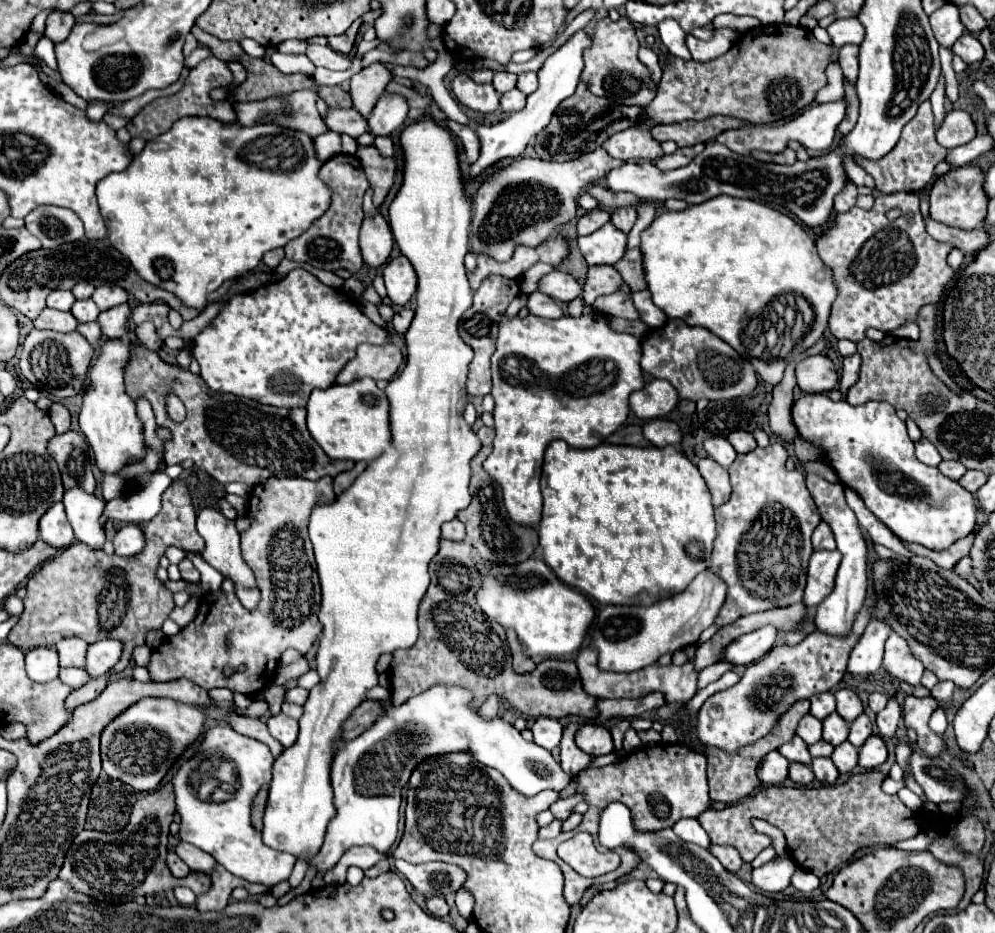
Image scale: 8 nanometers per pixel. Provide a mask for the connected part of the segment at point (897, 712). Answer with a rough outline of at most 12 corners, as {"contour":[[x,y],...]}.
{"contour":[[896,699],[878,713],[882,737],[894,737],[902,709]]}

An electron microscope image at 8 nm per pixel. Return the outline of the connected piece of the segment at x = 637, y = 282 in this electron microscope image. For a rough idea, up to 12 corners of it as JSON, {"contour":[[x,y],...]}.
{"contour":[[628,249],[614,265],[632,291],[646,289],[642,251]]}

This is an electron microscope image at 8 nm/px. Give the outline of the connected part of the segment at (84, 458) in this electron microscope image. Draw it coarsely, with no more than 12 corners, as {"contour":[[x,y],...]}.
{"contour":[[68,431],[48,441],[64,489],[94,493],[88,445]]}

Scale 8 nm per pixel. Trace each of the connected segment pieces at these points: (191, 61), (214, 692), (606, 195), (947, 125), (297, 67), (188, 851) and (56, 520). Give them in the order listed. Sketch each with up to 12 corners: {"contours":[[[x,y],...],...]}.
{"contours":[[[198,47],[184,63],[194,67],[196,63],[212,57],[208,47]],[[214,688],[208,694],[218,704],[233,702],[233,692]],[[602,185],[586,189],[600,207],[638,207],[642,201],[630,193],[610,193]],[[950,111],[936,131],[946,149],[970,143],[976,125],[966,111]],[[274,47],[266,57],[282,73],[314,75],[306,55],[284,55]],[[180,841],[174,851],[196,873],[210,873],[216,859]],[[64,505],[40,519],[40,537],[54,549],[74,543]]]}

